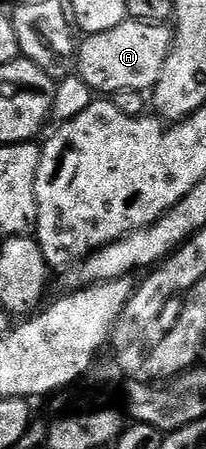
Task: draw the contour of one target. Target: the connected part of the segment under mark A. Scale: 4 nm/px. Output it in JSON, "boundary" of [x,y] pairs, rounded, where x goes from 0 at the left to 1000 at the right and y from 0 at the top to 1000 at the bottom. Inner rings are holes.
{"boundary":[[[612,38],[553,62],[417,76],[379,94],[364,158],[471,207],[544,207],[578,198],[733,198],[791,154],[825,94],[830,69],[816,58],[762,47]]]}

